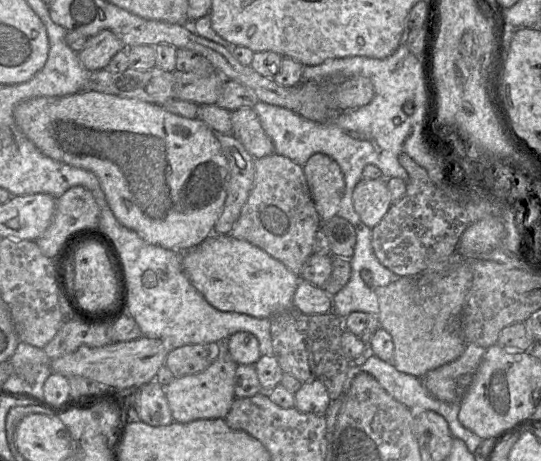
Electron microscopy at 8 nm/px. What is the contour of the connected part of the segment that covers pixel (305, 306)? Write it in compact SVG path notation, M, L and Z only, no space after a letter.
M301 279L293 296L293 307L306 315L326 314L333 309L332 296L323 287Z

